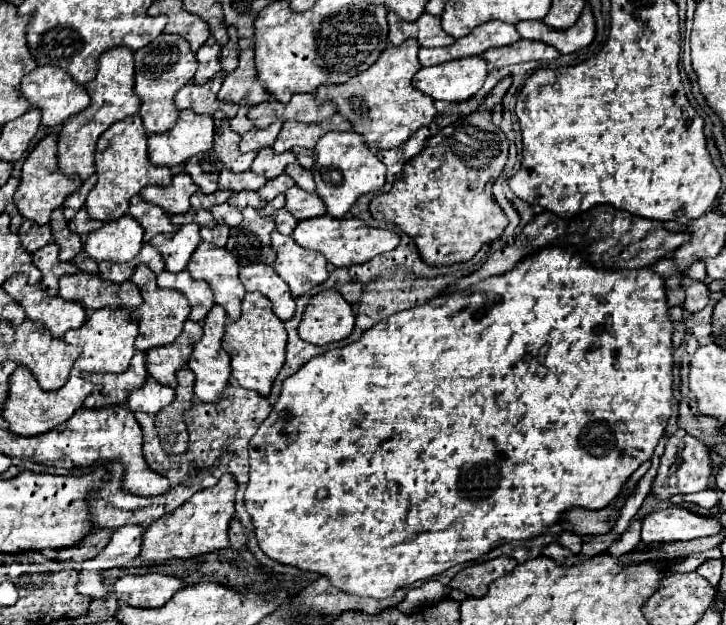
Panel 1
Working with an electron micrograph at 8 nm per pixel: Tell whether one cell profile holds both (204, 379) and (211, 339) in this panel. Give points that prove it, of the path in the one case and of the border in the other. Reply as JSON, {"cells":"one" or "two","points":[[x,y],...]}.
{"cells":"one","points":[[205,362],[209,352]]}

